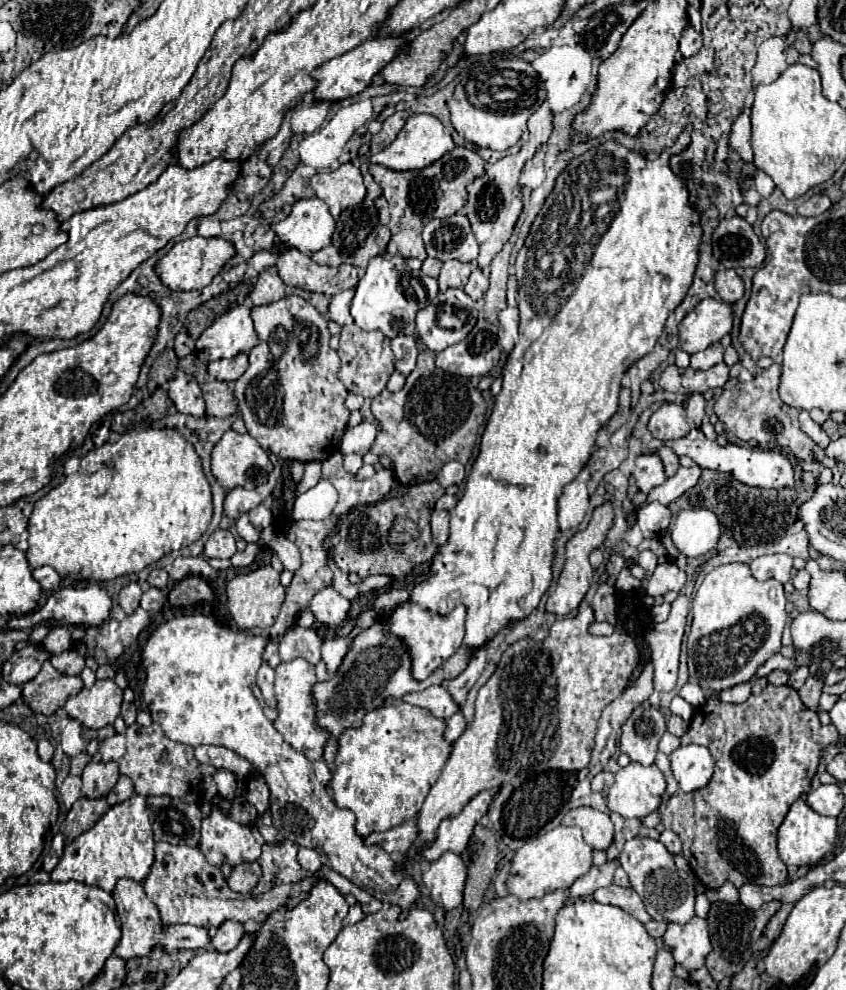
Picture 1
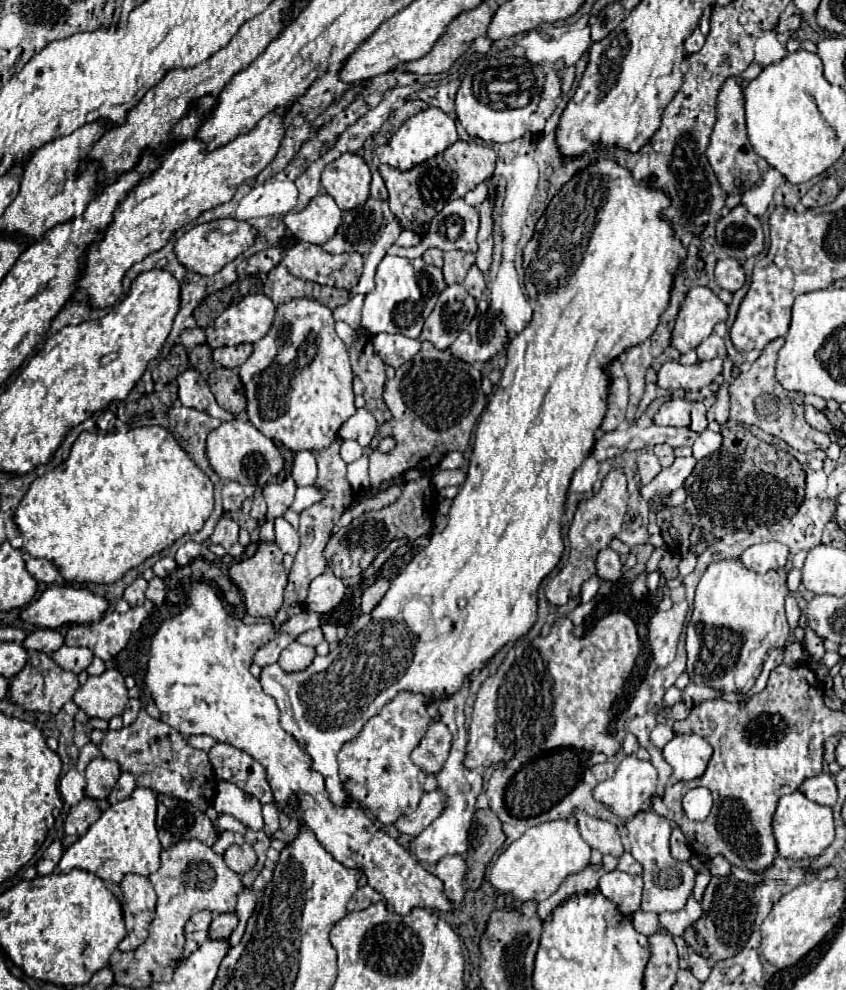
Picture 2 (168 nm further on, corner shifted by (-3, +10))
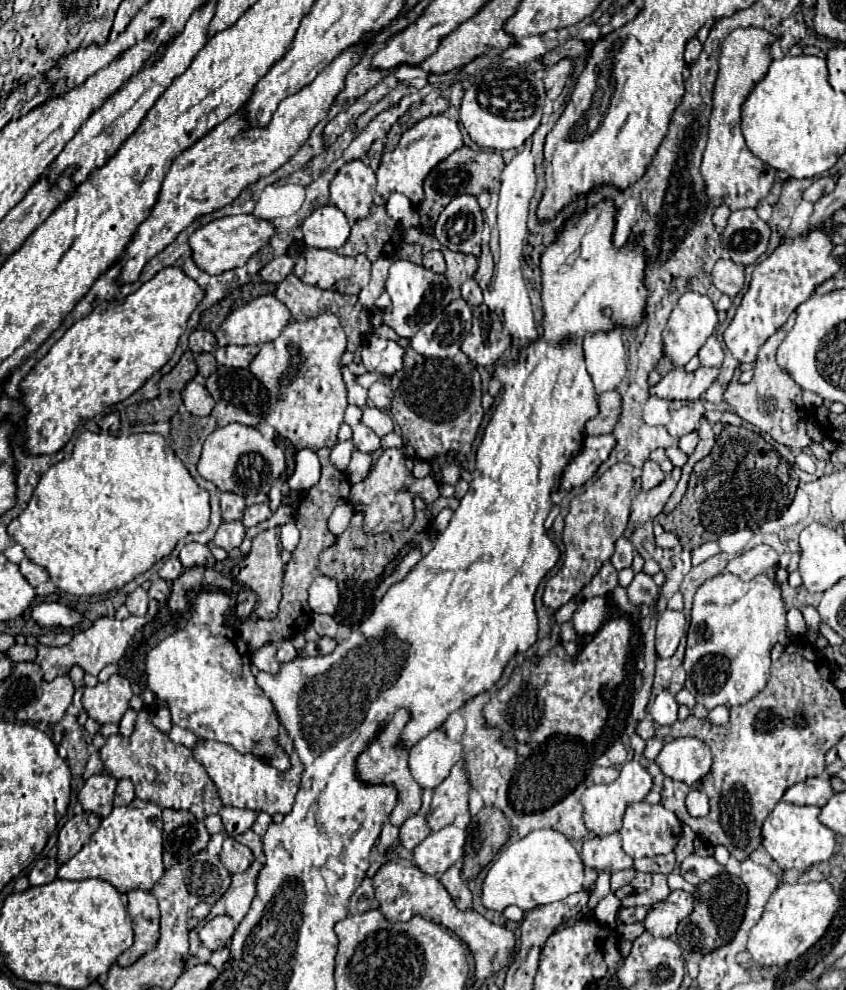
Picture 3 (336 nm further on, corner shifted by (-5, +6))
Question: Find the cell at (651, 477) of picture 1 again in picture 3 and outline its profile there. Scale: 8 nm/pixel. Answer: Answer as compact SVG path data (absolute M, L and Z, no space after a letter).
M647 459L645 465L643 465L643 473L641 473L641 487L643 487L643 489L653 489L653 487L659 485L663 479L665 479L665 475L663 475L661 467L659 467L655 461Z

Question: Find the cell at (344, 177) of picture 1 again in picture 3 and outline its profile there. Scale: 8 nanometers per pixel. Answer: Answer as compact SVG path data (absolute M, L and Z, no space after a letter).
M355 159L345 163L331 181L331 203L339 207L349 223L367 217L373 203L377 179L371 167Z

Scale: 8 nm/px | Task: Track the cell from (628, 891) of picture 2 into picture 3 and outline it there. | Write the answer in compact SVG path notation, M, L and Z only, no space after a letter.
M637 873L637 875L633 877L633 881L631 881L629 885L633 887L631 895L637 895L637 893L643 893L643 891L647 891L647 889L651 887L651 875L649 875L649 873Z

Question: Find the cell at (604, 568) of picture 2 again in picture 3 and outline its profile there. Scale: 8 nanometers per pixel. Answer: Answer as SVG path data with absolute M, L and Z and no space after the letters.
M605 561L603 567L599 569L599 573L591 579L591 583L589 583L587 587L583 587L581 597L583 597L583 599L595 597L595 595L603 595L603 597L605 597L605 595L609 595L617 585L619 585L619 581L617 581L617 569L615 569L609 561Z

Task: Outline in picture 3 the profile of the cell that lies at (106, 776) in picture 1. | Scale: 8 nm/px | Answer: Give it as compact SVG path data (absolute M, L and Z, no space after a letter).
M109 773L91 775L83 789L79 791L79 803L85 811L95 813L97 817L107 817L113 809L113 793L117 787L117 779Z

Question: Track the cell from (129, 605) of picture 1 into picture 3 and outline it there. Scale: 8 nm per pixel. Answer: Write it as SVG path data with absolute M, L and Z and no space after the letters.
M137 587L125 601L131 615L145 615L147 603L149 603L149 597L147 597L147 591L143 587Z

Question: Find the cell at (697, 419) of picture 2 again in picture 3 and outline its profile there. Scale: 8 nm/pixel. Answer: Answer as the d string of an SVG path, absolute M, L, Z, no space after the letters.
M693 431L693 433L689 433L689 435L683 435L683 437L679 439L679 447L681 447L687 455L691 455L691 453L695 451L697 443L699 443L699 433L697 433L697 431Z

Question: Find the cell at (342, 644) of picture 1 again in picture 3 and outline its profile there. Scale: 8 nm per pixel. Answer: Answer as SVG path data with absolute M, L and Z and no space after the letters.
M313 615L311 625L319 633L319 637L331 637L331 639L335 639L337 623L335 623L335 619L331 615Z

